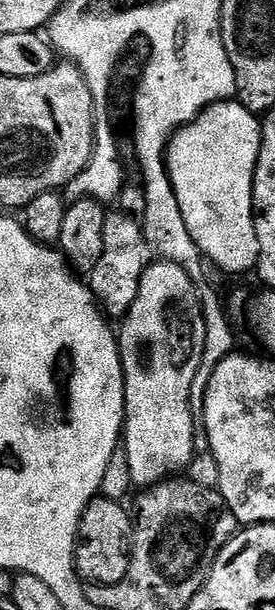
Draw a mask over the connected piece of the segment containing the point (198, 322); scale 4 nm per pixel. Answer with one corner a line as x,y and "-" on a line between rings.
158,259
152,261
150,265
144,269
141,276
141,284
137,292
137,300
133,300
133,304
129,308
129,312
123,315
121,325
117,330
117,349
119,359
123,362
123,379
125,380
125,420
123,421
123,436
121,439
121,453
127,460
127,477
132,487
146,488
155,486
159,482
168,481
178,472
186,471
188,464
197,453
195,447
195,430
197,434
197,418
191,415
191,385
197,382
199,378
199,365
203,359
203,351
207,349
207,329
205,328
205,320
203,319
203,303
201,301
200,291
195,291
197,285
196,279
190,278
185,272
185,268
181,268
171,261

